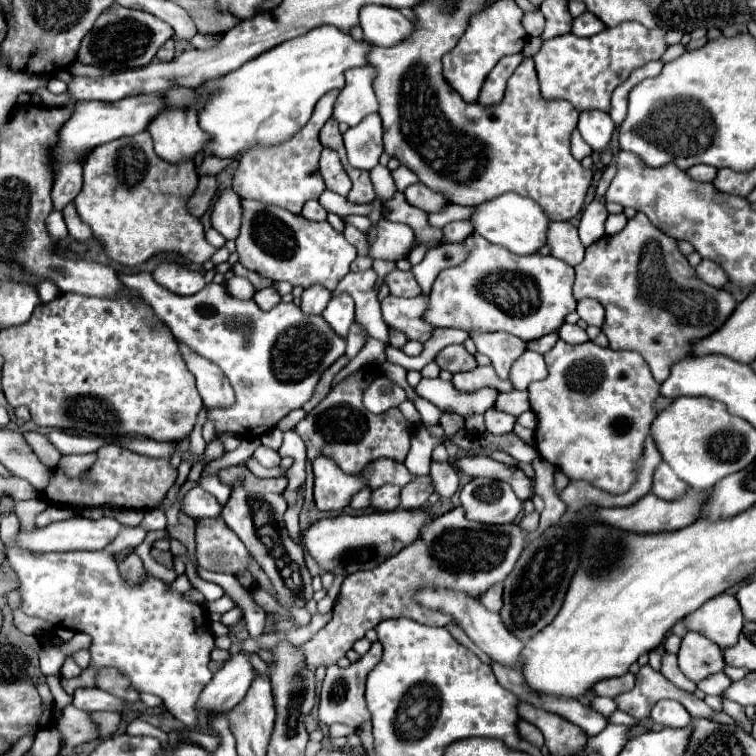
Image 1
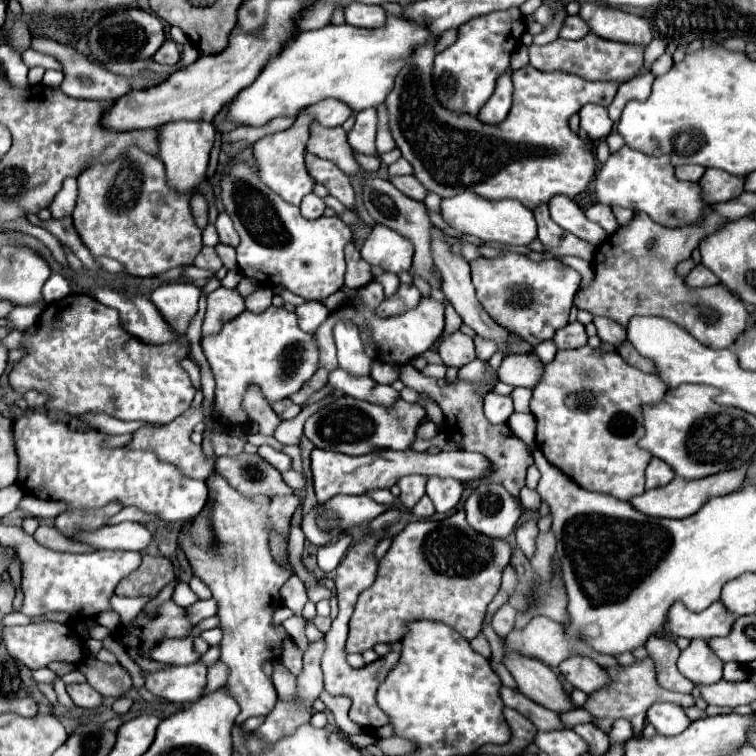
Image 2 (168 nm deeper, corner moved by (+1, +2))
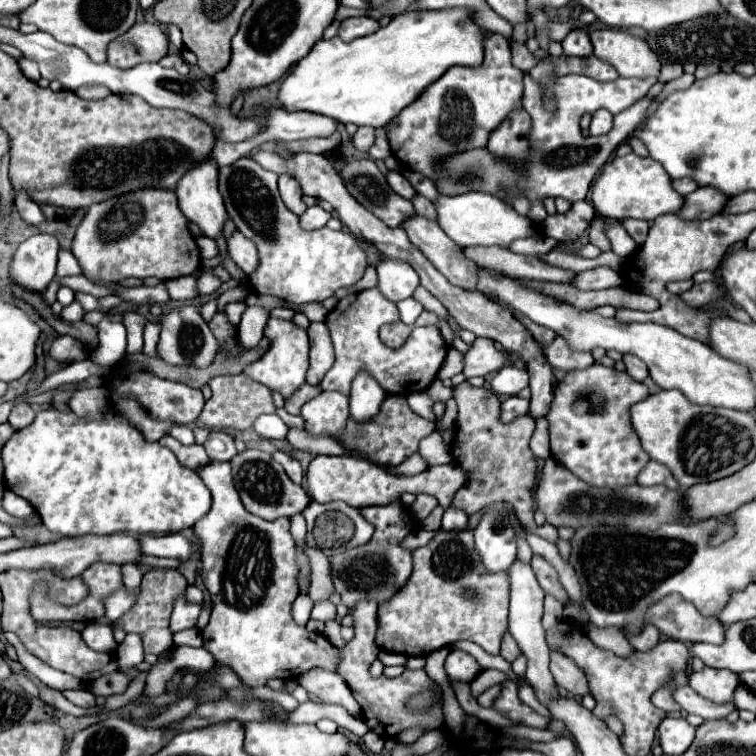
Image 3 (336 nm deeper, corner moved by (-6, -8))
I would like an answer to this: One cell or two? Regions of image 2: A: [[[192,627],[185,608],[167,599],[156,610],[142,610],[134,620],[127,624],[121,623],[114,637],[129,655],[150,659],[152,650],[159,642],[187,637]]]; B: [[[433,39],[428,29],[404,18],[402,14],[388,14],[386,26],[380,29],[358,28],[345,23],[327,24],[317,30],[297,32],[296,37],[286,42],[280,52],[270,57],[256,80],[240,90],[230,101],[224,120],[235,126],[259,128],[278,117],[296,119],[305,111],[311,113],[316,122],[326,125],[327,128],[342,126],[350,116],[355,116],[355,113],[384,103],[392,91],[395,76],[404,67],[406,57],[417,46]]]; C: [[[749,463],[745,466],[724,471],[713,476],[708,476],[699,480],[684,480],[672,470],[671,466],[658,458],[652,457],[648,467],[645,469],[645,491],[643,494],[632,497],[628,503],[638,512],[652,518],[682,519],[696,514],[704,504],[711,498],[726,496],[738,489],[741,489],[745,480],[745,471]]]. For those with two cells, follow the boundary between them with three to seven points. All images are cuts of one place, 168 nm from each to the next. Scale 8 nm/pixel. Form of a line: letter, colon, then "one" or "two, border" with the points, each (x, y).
A: one
B: two, border (305, 111), (310, 105), (328, 97), (333, 97), (347, 103), (354, 113)
C: two, border (676, 476), (663, 486), (645, 490)

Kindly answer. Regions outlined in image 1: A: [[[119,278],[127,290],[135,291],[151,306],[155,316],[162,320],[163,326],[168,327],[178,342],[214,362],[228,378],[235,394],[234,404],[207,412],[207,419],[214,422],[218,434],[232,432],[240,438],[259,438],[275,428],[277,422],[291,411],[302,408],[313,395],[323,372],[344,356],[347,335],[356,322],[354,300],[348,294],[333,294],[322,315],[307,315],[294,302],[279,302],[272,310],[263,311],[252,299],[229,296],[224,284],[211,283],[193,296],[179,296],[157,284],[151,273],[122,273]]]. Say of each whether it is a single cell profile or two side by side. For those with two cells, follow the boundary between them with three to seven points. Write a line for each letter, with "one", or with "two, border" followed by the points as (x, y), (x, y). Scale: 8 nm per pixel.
A: two, border (322, 315), (324, 321), (340, 337), (345, 339)

